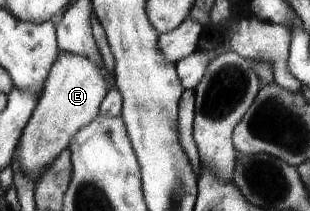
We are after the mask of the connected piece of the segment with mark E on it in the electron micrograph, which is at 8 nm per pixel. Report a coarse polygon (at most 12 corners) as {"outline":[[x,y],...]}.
{"outline":[[57,59],[16,159],[33,180],[97,119],[98,61]]}

